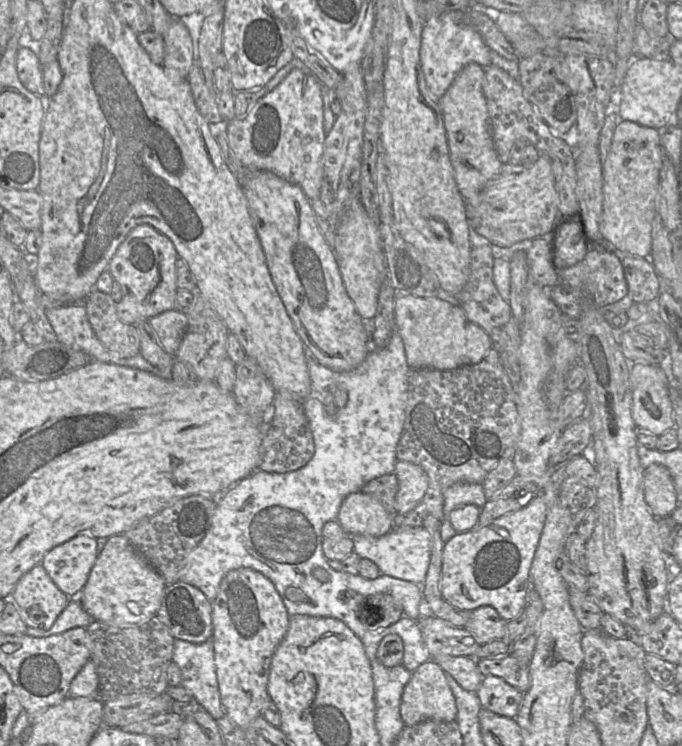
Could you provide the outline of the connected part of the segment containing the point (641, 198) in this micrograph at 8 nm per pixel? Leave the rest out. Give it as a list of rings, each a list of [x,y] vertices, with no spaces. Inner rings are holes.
[[[620,120],[613,132],[611,147],[603,165],[603,203],[600,233],[609,242],[609,251],[619,250],[649,258],[651,229],[664,152],[661,131]]]

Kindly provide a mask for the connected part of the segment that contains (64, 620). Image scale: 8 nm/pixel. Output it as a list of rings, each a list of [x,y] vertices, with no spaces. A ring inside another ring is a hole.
[[[69,598],[67,607],[57,617],[49,630],[28,627],[25,634],[31,637],[44,638],[76,627],[86,628],[93,622],[95,619],[84,610],[79,600]]]

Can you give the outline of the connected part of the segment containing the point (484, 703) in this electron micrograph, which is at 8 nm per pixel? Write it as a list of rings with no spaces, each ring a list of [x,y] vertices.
[[[492,675],[484,677],[475,694],[482,708],[514,719],[524,699],[523,692]]]

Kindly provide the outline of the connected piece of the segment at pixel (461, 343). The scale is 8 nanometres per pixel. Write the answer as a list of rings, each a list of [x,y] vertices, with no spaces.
[[[398,294],[394,303],[395,330],[400,334],[407,364],[410,369],[455,370],[462,366],[479,363],[492,348],[490,336],[466,317],[458,304],[452,304],[438,297],[416,297]]]

